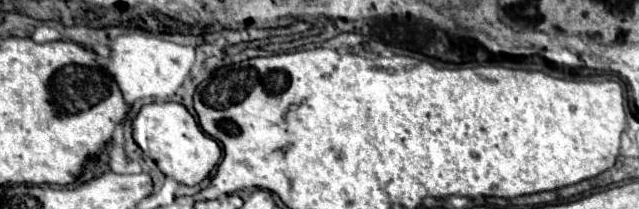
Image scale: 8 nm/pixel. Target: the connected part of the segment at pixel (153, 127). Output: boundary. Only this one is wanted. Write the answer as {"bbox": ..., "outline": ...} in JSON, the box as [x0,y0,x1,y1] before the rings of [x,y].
{"bbox":[132,101,222,187],"outline":[[[166,101],[142,105],[132,121],[132,137],[136,145],[144,151],[144,155],[148,155],[166,177],[172,177],[178,183],[190,187],[206,179],[210,171],[218,165],[222,155],[218,143],[198,127],[194,117],[180,103]]]}

